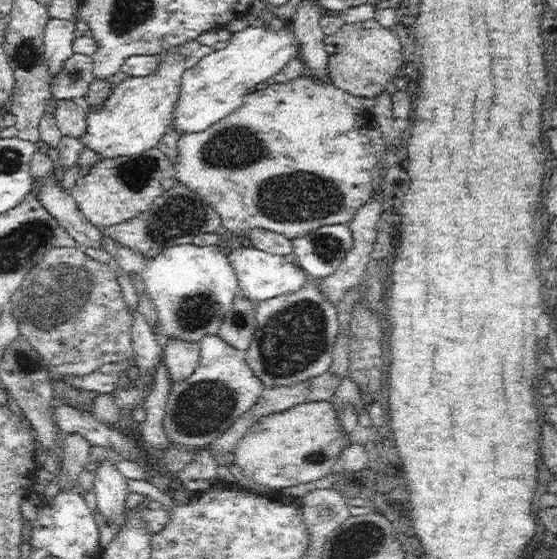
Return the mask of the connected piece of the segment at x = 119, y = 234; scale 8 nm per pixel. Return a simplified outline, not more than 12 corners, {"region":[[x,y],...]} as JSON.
{"region":[[175,181],[139,216],[100,228],[139,256],[224,231]]}

